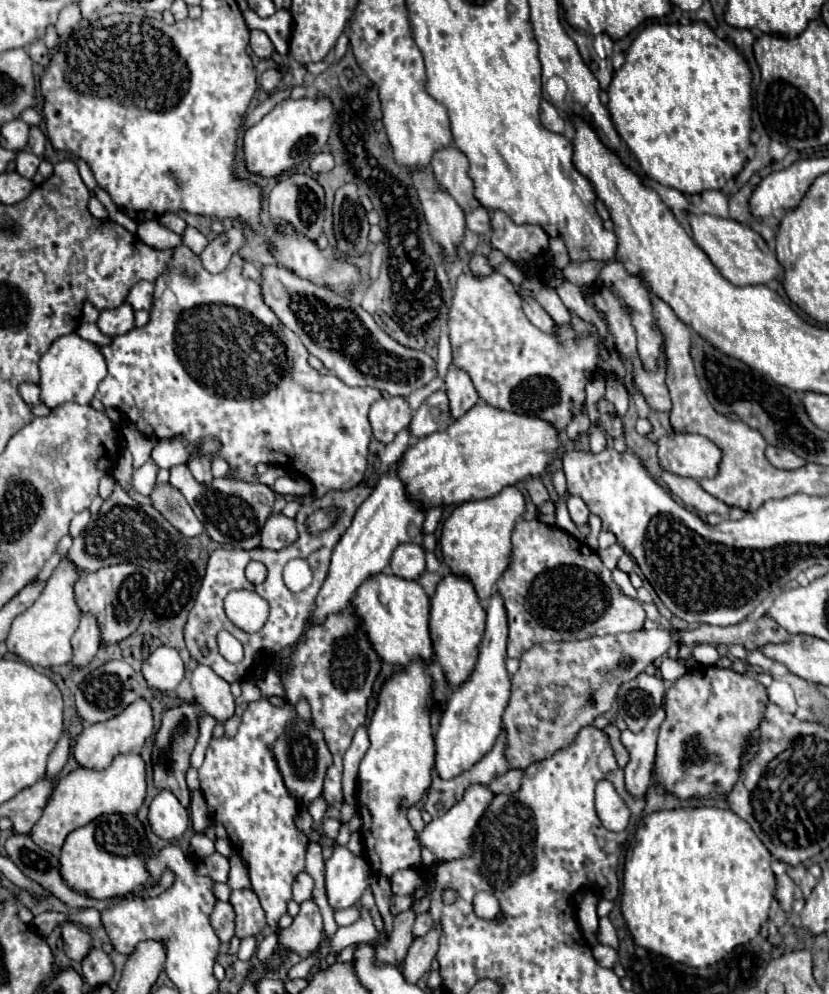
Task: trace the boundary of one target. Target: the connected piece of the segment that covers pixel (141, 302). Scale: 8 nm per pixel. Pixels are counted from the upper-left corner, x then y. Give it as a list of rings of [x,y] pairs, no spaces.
[[[138,281],[130,289],[126,301],[134,309],[146,309],[146,311],[150,311],[150,307],[152,307],[152,293],[154,293],[154,283],[150,283],[150,281]]]

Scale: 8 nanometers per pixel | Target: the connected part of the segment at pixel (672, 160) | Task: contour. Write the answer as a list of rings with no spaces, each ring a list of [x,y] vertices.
[[[692,21],[688,25],[678,23],[662,24],[658,22],[646,25],[638,37],[632,41],[630,49],[626,51],[624,65],[614,73],[612,83],[608,87],[608,111],[612,117],[612,123],[620,135],[620,139],[626,143],[626,147],[634,153],[638,159],[640,171],[650,179],[656,181],[664,187],[674,187],[682,191],[684,195],[692,193],[702,193],[708,189],[722,189],[728,179],[736,177],[746,161],[746,149],[750,145],[750,113],[752,113],[752,103],[750,103],[750,67],[744,61],[744,57],[724,39],[716,37],[716,33],[708,27],[704,21]]]

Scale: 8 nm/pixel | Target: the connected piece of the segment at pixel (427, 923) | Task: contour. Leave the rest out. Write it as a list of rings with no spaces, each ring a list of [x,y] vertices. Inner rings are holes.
[[[422,913],[416,917],[416,923],[414,923],[414,937],[420,937],[420,935],[426,935],[430,929],[432,929],[434,921],[430,917],[430,913]]]

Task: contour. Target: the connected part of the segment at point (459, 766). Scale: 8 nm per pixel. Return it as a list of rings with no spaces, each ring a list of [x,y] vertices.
[[[500,593],[490,597],[486,607],[486,631],[480,645],[478,663],[464,685],[454,689],[450,701],[446,703],[444,715],[440,719],[436,741],[436,763],[440,779],[454,779],[462,771],[472,769],[496,743],[502,731],[502,713],[510,699],[510,675],[506,671],[506,639],[508,639],[508,617]]]

